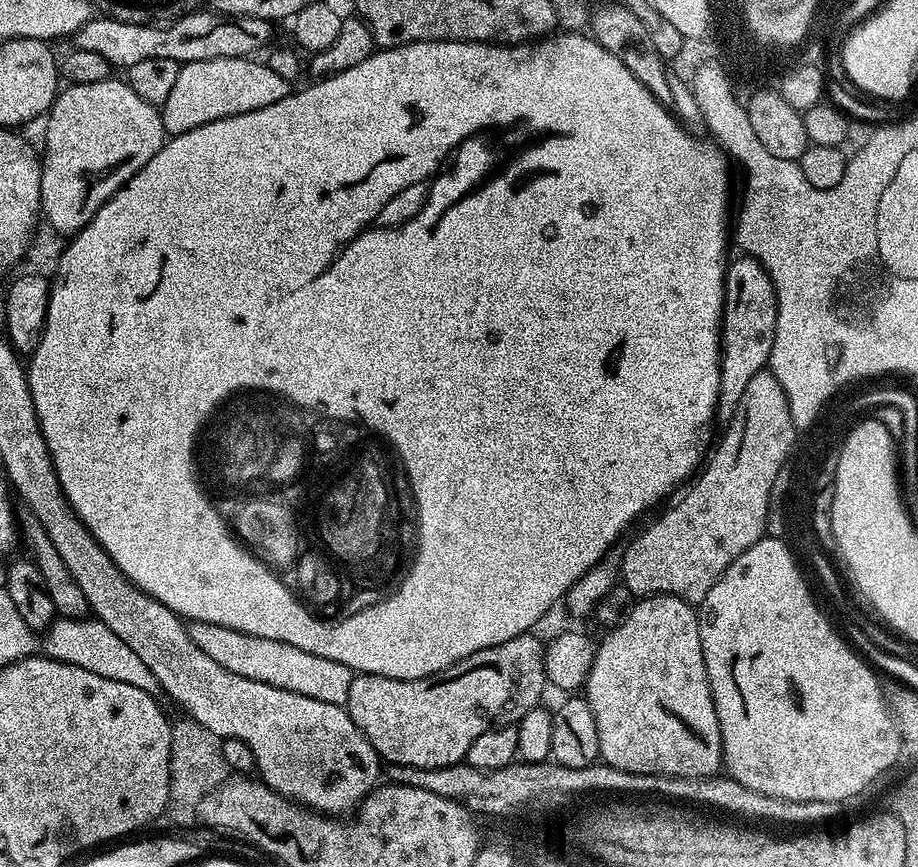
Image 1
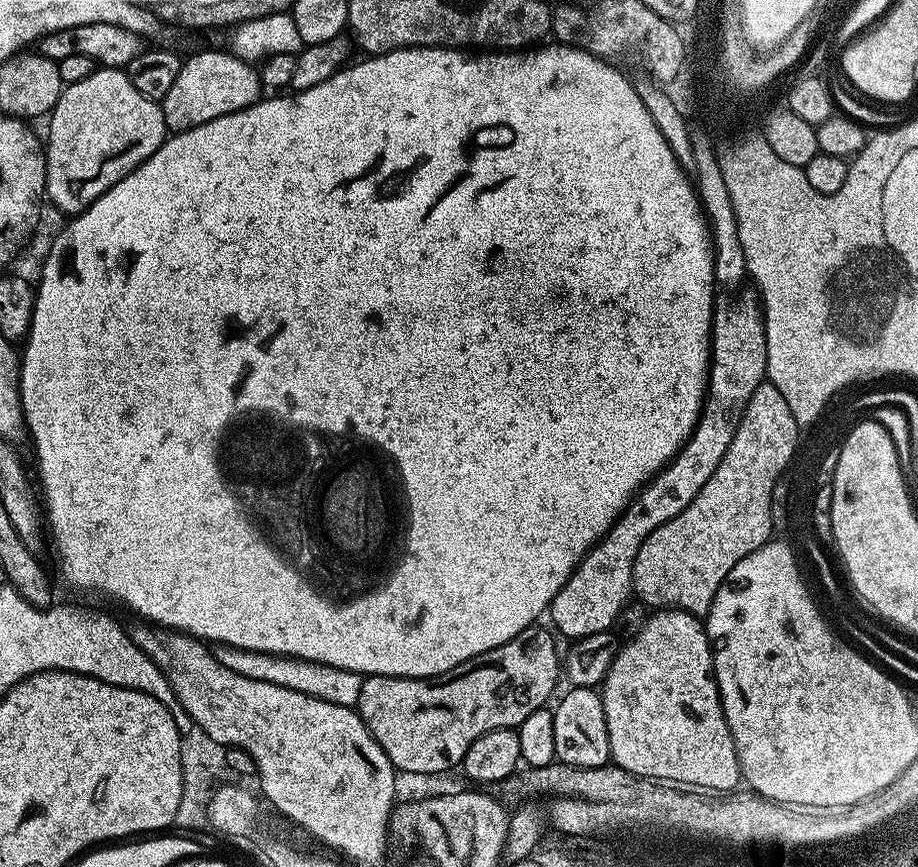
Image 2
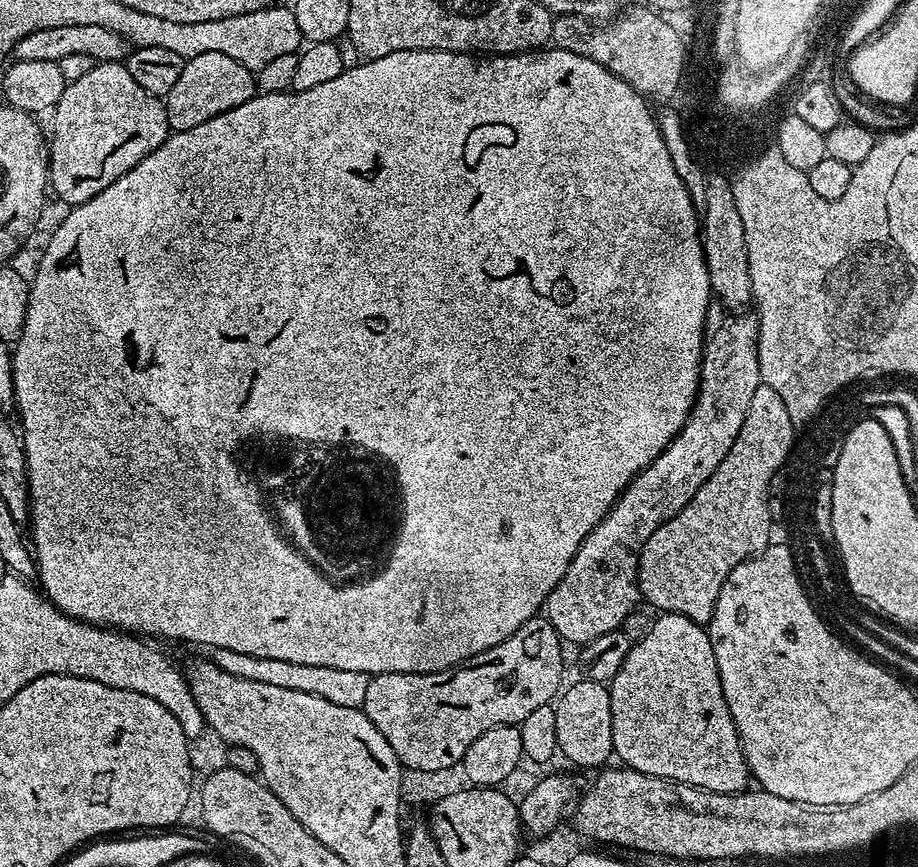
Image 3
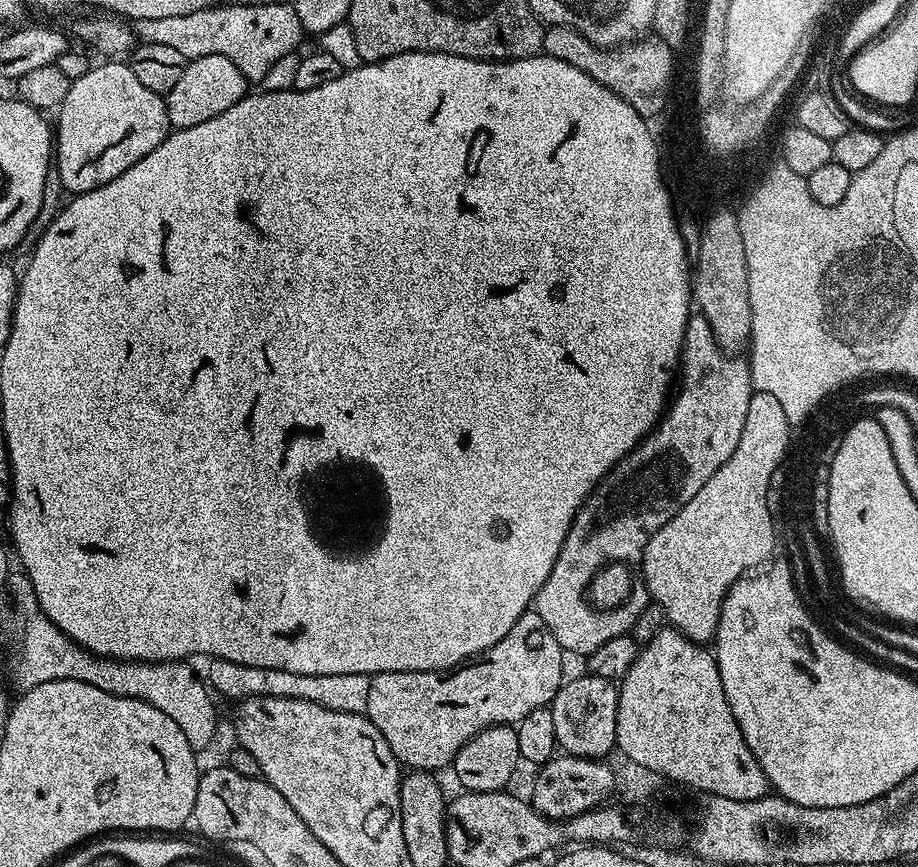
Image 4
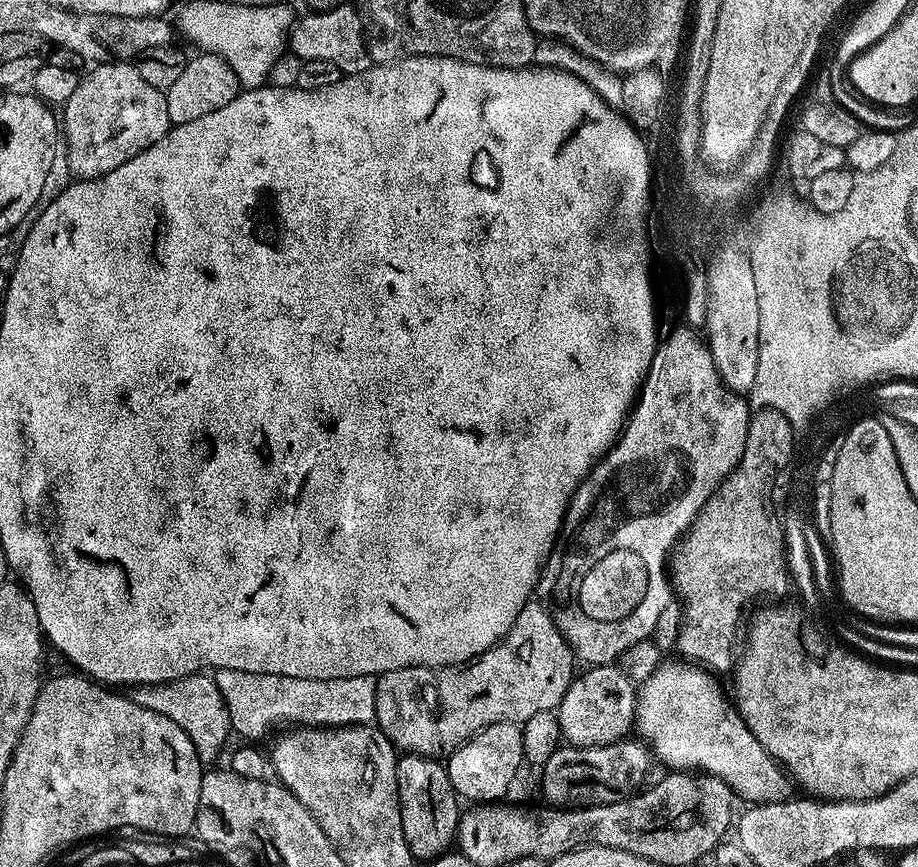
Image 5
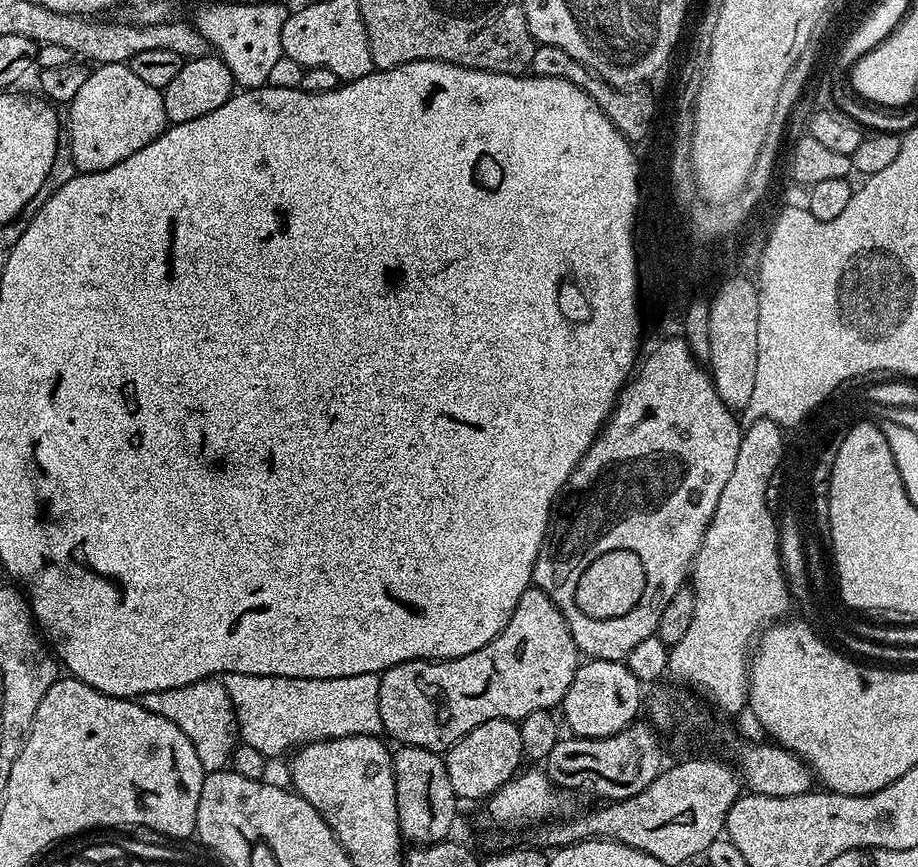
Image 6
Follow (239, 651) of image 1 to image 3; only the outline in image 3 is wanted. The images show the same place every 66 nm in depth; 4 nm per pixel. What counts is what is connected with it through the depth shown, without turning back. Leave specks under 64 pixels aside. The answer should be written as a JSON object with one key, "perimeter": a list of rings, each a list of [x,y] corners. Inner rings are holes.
{"perimeter":[[[225,648],[211,649],[210,659],[226,674],[238,678],[248,678],[250,682],[266,682],[270,686],[286,686],[286,690],[302,690],[306,694],[318,694],[318,698],[326,698],[326,702],[334,702],[334,706],[350,706],[363,709],[366,698],[366,686],[369,673],[358,670],[334,670],[334,666],[302,666],[294,662],[278,662],[270,658],[254,658],[250,654],[238,654]]]}

